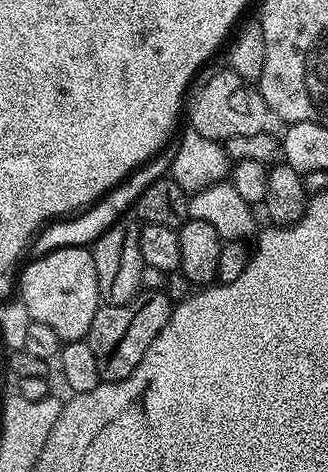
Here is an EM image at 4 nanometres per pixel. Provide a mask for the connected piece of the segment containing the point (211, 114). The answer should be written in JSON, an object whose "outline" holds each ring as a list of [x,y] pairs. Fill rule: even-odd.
{"outline":[[[228,69],[217,71],[197,92],[195,91],[187,99],[187,123],[203,137],[226,141],[233,137],[259,134],[269,127],[269,106],[263,101],[260,90],[250,80],[239,77],[239,73]]]}

